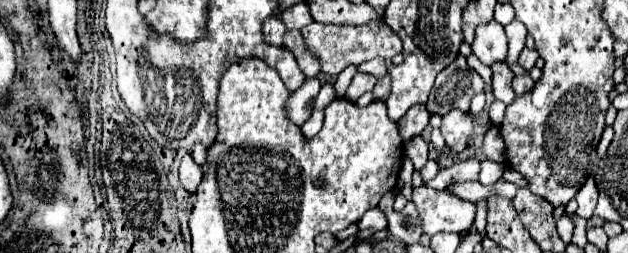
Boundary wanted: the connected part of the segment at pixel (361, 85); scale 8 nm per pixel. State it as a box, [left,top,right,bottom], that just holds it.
[346,74,376,102]

